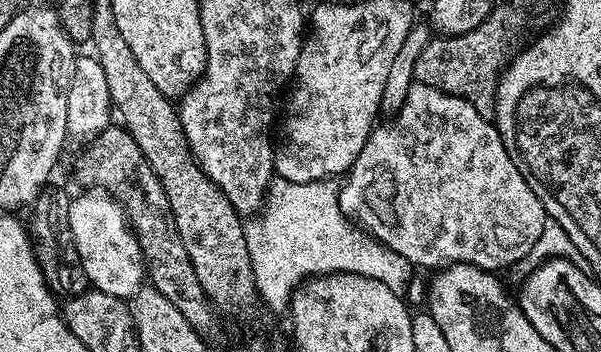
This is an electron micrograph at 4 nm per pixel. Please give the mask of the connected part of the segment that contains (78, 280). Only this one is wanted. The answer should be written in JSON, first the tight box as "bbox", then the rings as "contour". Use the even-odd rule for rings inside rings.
{"bbox":[28,186,91,298],"contour":[[[47,186],[38,193],[38,199],[32,205],[34,213],[28,219],[28,231],[33,237],[34,257],[40,266],[40,274],[44,274],[44,282],[58,298],[78,296],[91,287],[74,248],[74,240],[67,234],[66,215],[70,201],[71,197],[65,196],[60,189]]]}

